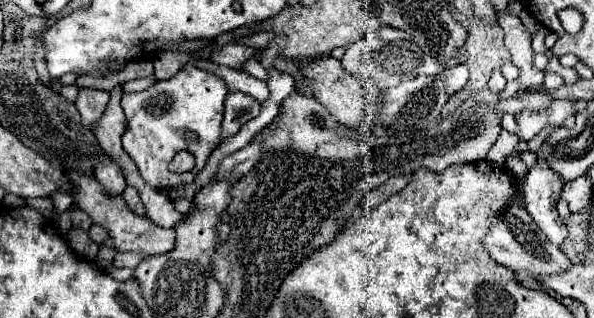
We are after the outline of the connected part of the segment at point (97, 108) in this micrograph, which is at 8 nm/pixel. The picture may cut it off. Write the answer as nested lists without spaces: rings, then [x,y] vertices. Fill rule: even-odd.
[[[81,89],[79,91],[75,105],[81,113],[81,121],[85,127],[91,127],[91,123],[103,115],[107,101],[109,101],[109,93],[101,91],[101,89]]]

